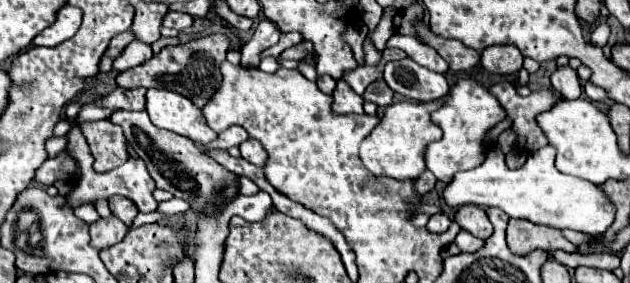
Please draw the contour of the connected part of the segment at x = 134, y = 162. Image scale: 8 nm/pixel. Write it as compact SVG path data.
M77 126L67 132L67 152L79 166L79 174L73 180L73 190L67 194L67 202L69 202L71 208L77 208L81 204L95 204L97 200L107 200L111 196L125 196L125 198L133 200L141 212L153 212L157 208L157 200L153 198L155 182L149 176L149 172L145 168L145 162L141 158L129 156L127 162L121 164L119 168L99 174L99 172L93 170L93 154L87 146L87 140L85 140L83 132Z

